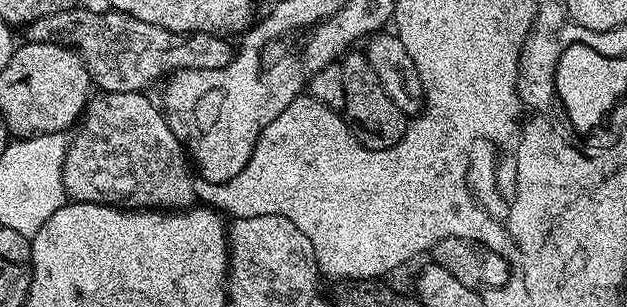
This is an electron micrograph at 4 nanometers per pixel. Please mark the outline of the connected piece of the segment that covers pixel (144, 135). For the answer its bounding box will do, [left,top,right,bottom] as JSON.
[64,91,196,211]

